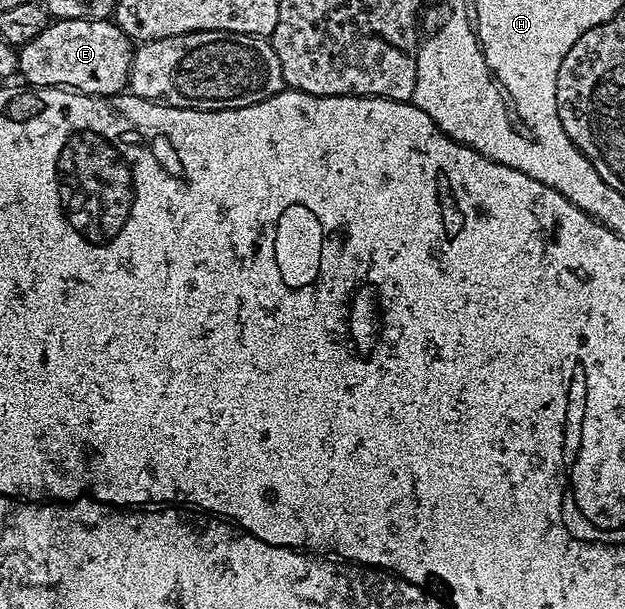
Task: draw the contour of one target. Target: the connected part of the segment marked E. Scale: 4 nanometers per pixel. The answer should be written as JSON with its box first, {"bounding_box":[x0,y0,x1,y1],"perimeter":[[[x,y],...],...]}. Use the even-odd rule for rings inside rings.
{"bounding_box":[17,20,135,96],"perimeter":[[[54,20],[32,42],[17,49],[18,72],[34,88],[64,88],[86,96],[117,96],[127,91],[135,45],[109,20]]]}

